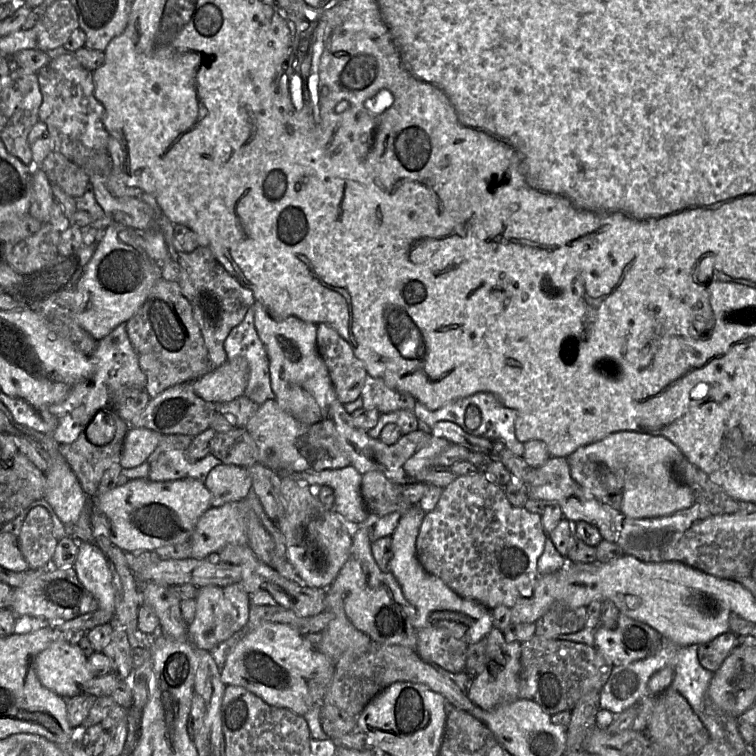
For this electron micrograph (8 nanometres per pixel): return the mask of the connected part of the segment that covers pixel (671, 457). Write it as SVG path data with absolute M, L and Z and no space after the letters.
M623 430L579 447L566 459L568 464L594 461L614 472L624 484L620 512L630 518L642 519L668 516L696 503L692 490L673 473L674 466L683 458L681 450L663 436Z

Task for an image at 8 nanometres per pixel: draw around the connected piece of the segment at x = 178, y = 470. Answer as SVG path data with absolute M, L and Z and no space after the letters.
M170 435L164 437L157 448L148 457L149 476L154 482L166 482L184 478L194 478L205 482L209 472L221 462L208 454L196 462L190 461L185 449L193 440L189 435Z

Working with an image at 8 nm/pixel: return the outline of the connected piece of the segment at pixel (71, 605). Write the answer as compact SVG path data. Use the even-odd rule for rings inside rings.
M70 567L49 568L36 578L14 588L10 610L16 617L27 615L46 620L48 623L56 623L94 612L98 608L98 601L79 581L74 567Z

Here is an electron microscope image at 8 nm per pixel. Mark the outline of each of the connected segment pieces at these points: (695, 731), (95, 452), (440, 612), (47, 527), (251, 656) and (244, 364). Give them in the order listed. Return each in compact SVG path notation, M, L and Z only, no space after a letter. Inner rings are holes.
M668 688L655 697L653 710L646 728L652 743L664 748L665 754L691 754L698 752L711 739L688 701L676 690Z
M110 407L101 409L114 426L112 440L104 445L91 443L86 428L72 443L59 443L59 452L76 474L83 490L91 498L97 494L104 472L120 461L123 442L130 426Z
M420 504L401 514L391 536L393 555L388 571L394 575L404 596L416 609L416 629L448 630L463 638L468 646L473 645L485 638L493 628L492 610L477 601L462 598L440 578L424 570L416 554L416 538L424 516L425 512Z
M43 507L33 508L27 514L18 536L18 546L28 569L48 569L52 565L57 543L49 512Z
M265 622L255 628L249 628L247 634L232 648L220 670L220 677L225 685L244 687L271 706L304 716L313 706L323 704L335 670L335 662L317 650L295 628Z
M245 358L227 360L223 365L212 368L201 378L193 382L194 392L205 401L222 404L230 402L244 394L249 377L249 365Z

